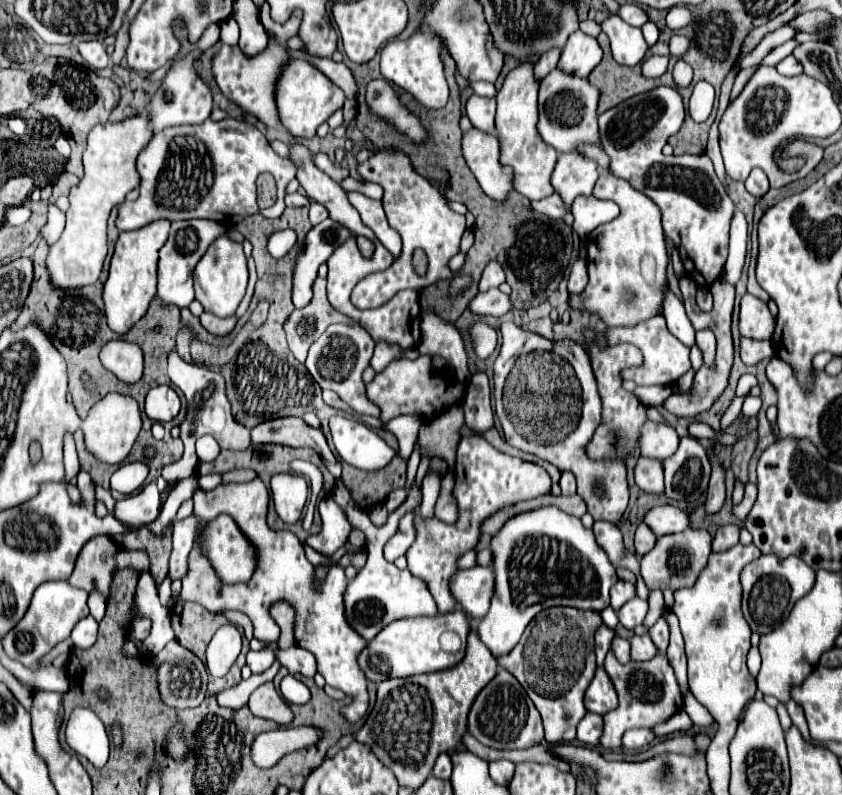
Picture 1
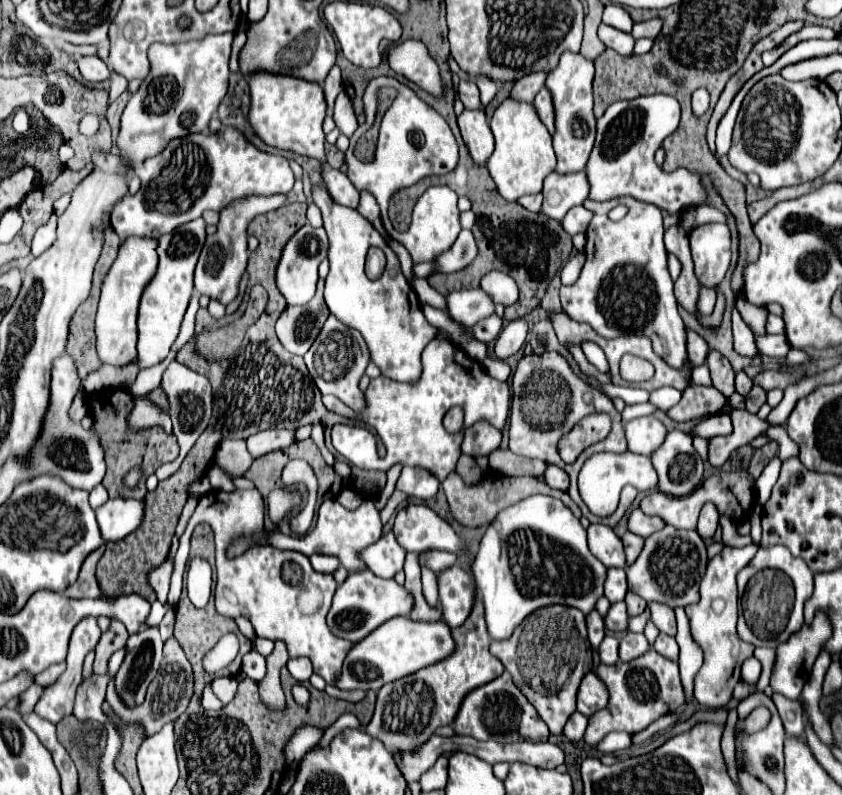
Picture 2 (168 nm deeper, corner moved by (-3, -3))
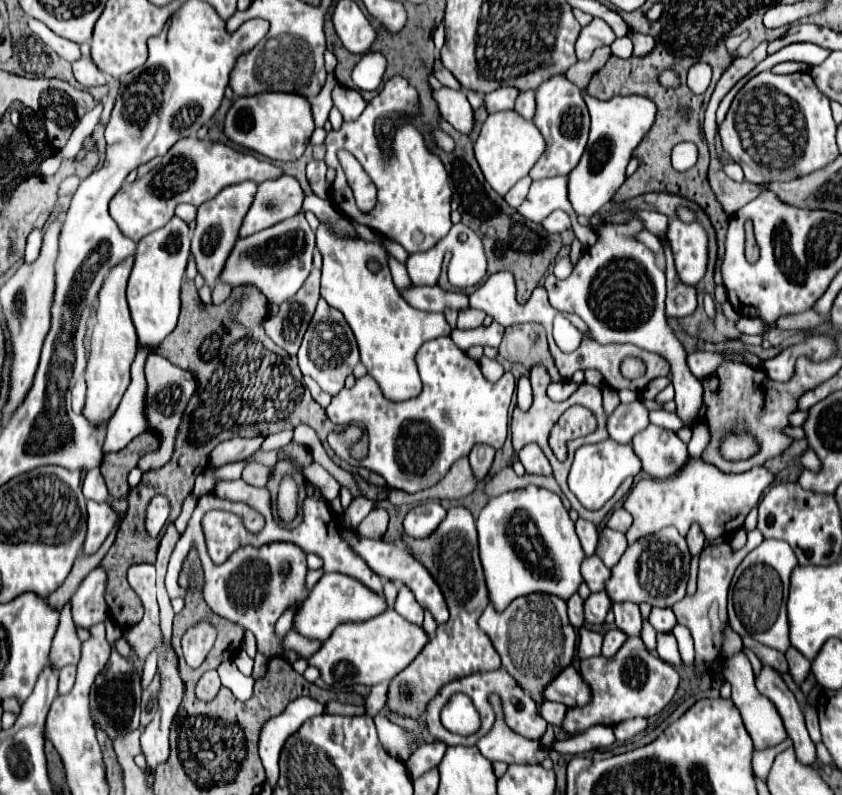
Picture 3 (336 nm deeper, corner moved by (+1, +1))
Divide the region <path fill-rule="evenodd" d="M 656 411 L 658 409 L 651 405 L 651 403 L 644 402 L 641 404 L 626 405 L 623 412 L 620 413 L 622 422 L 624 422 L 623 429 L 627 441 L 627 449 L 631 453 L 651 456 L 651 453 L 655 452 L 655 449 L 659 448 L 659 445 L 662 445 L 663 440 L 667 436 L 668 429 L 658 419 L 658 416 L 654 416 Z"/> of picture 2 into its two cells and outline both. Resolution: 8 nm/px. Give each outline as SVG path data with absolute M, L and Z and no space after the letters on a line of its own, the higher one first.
M644 402L641 404L626 405L623 412L620 413L622 422L629 422L631 419L643 417L646 415L654 415L658 411L651 403Z
M654 415L624 422L623 429L628 451L646 456L651 456L651 453L662 445L668 432L663 422Z

